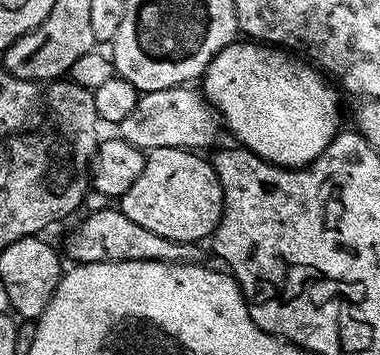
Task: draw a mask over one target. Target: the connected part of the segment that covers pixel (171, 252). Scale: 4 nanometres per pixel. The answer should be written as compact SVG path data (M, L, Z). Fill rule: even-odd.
M120 207L101 208L93 212L69 237L65 240L64 255L73 259L74 265L102 264L103 262L119 262L120 260L134 260L135 262L167 262L168 264L195 264L202 259L200 243L188 244L175 242L171 238L161 235L131 222L127 214L123 214Z

